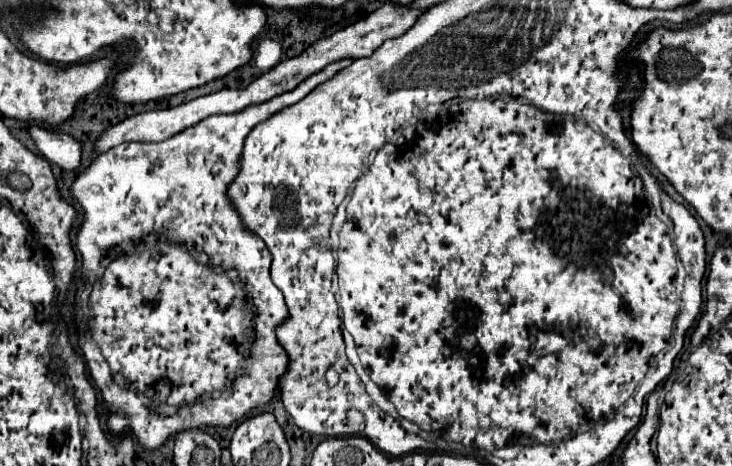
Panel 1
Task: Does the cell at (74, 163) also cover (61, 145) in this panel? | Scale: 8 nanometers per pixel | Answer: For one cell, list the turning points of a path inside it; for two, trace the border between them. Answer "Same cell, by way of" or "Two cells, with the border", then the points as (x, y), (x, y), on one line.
Same cell, by way of (65, 154)

